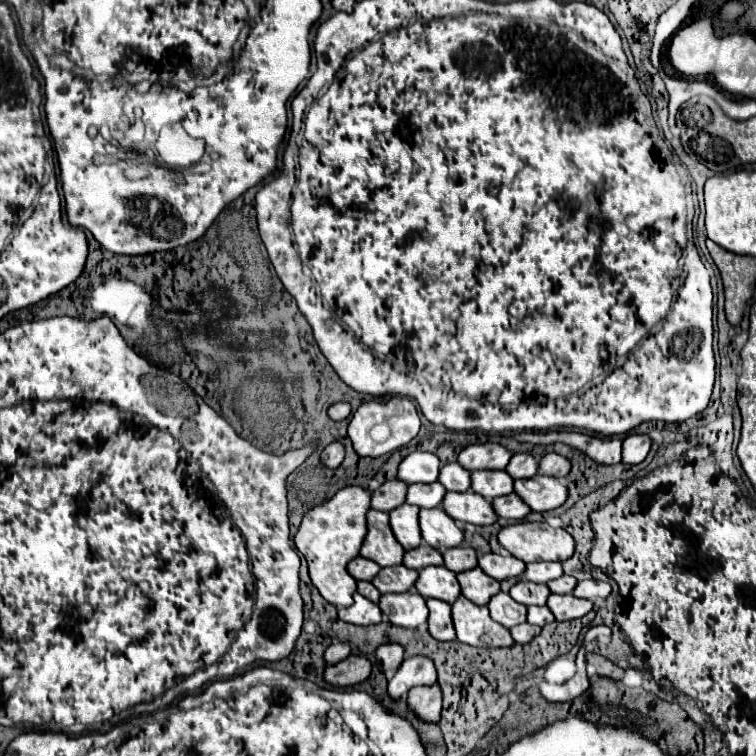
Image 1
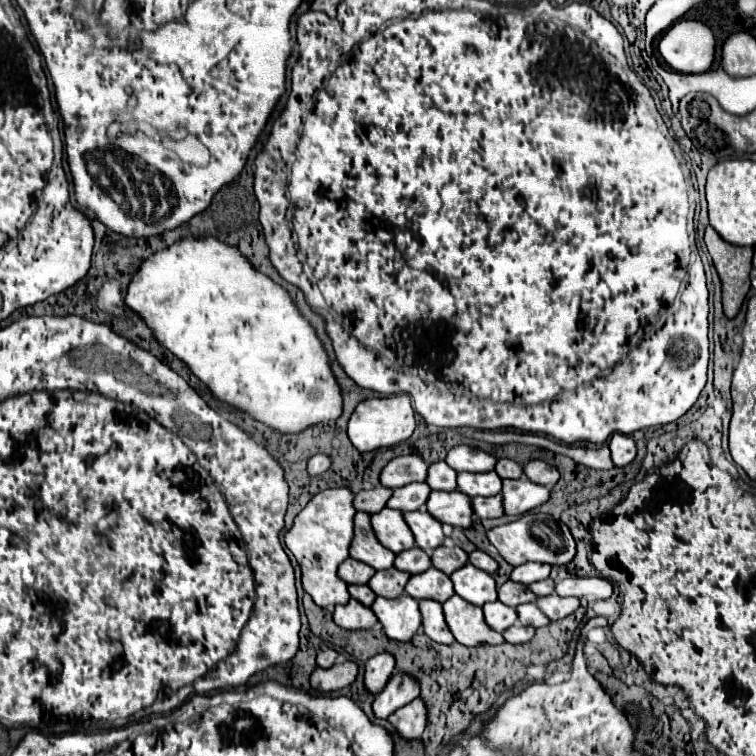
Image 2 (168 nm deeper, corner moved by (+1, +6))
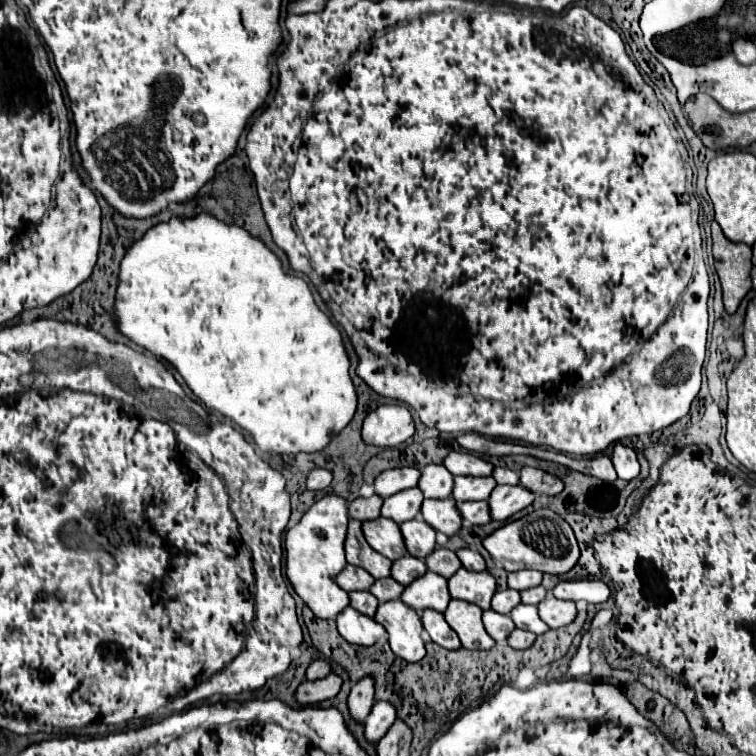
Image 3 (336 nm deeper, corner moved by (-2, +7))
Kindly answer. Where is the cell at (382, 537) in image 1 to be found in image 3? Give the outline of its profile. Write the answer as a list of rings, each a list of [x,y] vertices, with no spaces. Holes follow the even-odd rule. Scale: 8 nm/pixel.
[[[353,519],[349,521],[349,533],[347,533],[347,541],[345,541],[345,553],[347,553],[347,563],[363,567],[375,579],[389,577],[391,561],[387,557],[381,557],[381,553],[377,553],[365,541],[365,535],[361,531],[361,523],[359,521],[353,521]]]

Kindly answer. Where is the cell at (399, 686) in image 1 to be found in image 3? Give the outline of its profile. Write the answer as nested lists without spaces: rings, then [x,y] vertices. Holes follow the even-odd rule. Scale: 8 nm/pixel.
[[[375,701],[367,721],[365,721],[365,737],[369,741],[379,741],[385,731],[393,725],[397,719],[397,709],[389,701]]]

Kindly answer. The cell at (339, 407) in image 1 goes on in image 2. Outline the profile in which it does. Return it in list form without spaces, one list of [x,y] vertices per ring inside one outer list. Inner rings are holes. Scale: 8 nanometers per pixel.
[[[188,236],[188,238],[180,238],[178,242],[174,242],[172,246],[166,246],[158,252],[154,252],[150,258],[146,258],[138,270],[132,274],[132,280],[130,280],[130,286],[128,286],[128,292],[126,292],[126,304],[130,310],[134,310],[142,322],[146,322],[146,326],[150,328],[152,336],[156,338],[156,342],[166,348],[168,352],[172,352],[180,362],[184,362],[188,366],[188,370],[214,394],[214,398],[218,398],[220,402],[252,416],[254,420],[266,424],[268,428],[272,428],[274,432],[278,434],[298,434],[310,426],[316,426],[316,424],[322,424],[322,422],[330,422],[330,420],[338,420],[338,416],[342,414],[342,392],[340,392],[340,386],[338,386],[338,380],[330,368],[330,362],[328,362],[328,354],[320,342],[320,338],[316,336],[316,330],[312,328],[310,322],[306,322],[306,318],[300,314],[298,306],[294,304],[292,296],[288,294],[286,288],[282,288],[280,284],[276,284],[272,278],[268,278],[266,274],[258,272],[250,260],[234,246],[214,238],[214,236],[202,236],[202,238],[196,238],[196,236]]]

